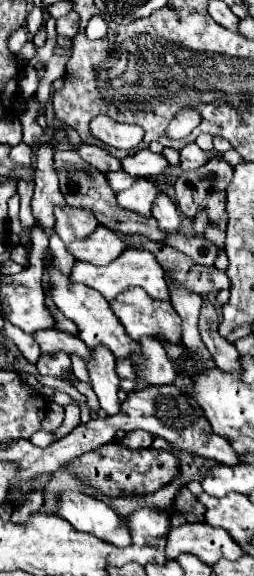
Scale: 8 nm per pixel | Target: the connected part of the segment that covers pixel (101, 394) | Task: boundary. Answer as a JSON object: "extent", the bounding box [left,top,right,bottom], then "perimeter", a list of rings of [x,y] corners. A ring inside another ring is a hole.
{"extent":[88,349,120,415],"perimeter":[[[94,349],[92,351],[92,361],[88,361],[88,375],[90,375],[90,385],[100,401],[100,407],[108,415],[120,413],[120,403],[118,403],[118,385],[120,377],[114,371],[114,361],[112,353],[108,349]]]}

